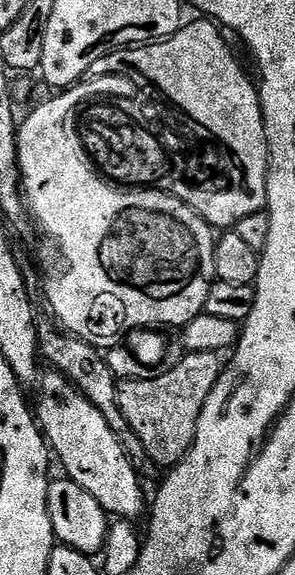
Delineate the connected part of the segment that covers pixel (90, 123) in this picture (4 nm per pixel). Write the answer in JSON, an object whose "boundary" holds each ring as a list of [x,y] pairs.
{"boundary":[[[116,104],[89,105],[78,122],[80,139],[89,158],[105,179],[124,188],[152,188],[164,177],[168,156],[159,137],[147,126],[139,126],[132,116]]]}

